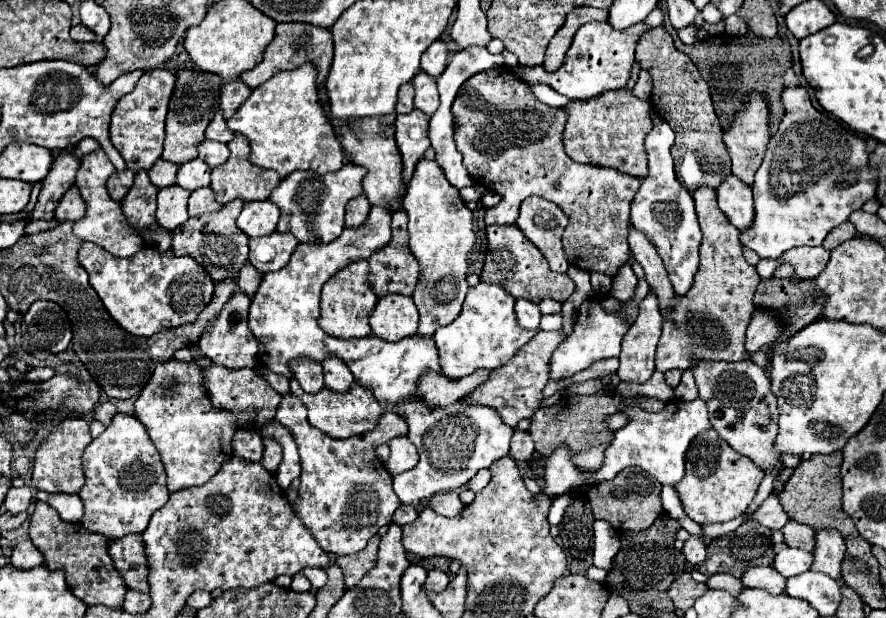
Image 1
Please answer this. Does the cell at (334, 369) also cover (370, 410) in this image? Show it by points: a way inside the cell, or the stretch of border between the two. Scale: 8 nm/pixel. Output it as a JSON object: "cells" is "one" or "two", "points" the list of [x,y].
{"cells":"two","points":[[324,387],[327,387],[329,390],[332,390],[333,392],[344,394],[345,392],[349,391],[349,388],[351,388],[351,384],[354,381]]}

